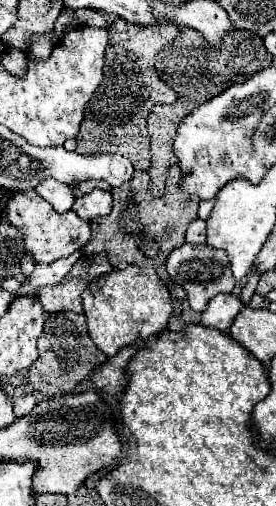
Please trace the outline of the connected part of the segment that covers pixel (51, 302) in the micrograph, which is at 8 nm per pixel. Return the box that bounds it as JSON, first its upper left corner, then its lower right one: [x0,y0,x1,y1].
[37,253,113,313]

